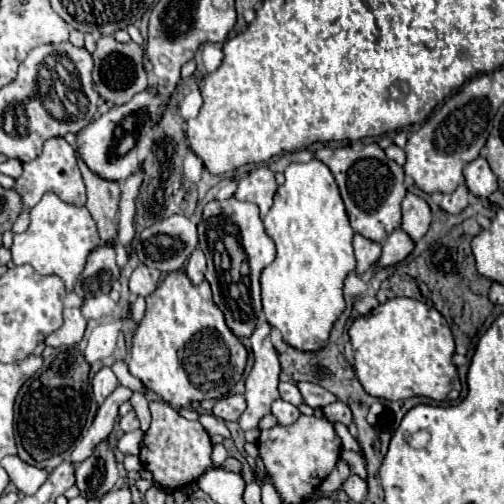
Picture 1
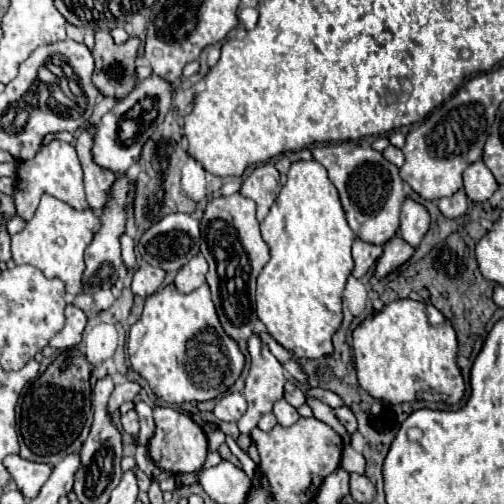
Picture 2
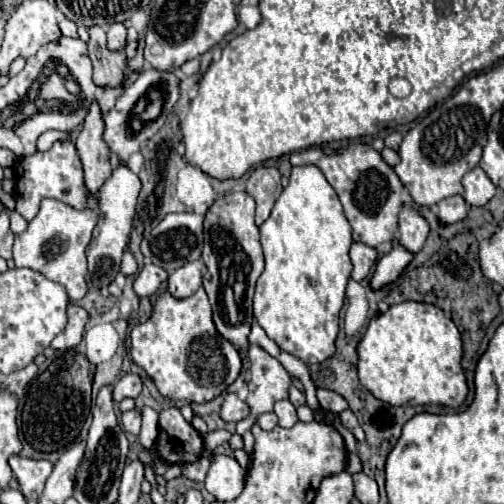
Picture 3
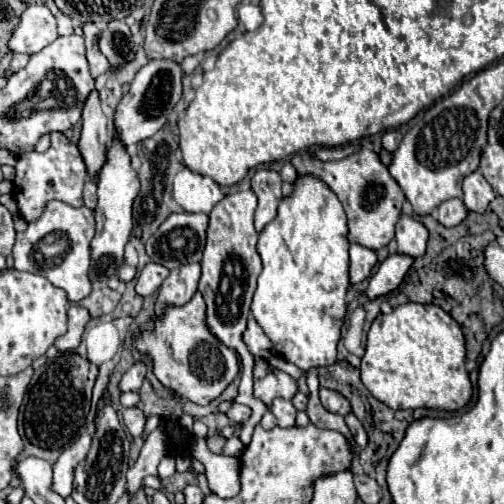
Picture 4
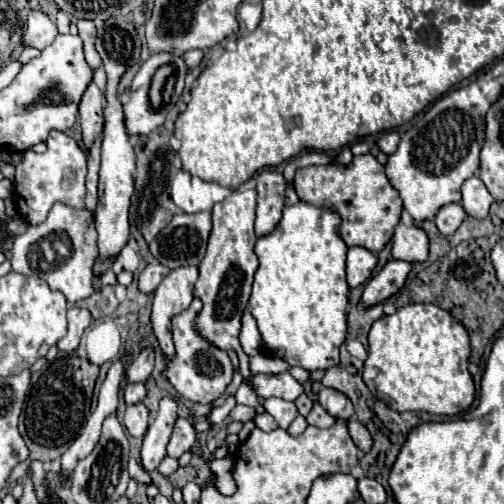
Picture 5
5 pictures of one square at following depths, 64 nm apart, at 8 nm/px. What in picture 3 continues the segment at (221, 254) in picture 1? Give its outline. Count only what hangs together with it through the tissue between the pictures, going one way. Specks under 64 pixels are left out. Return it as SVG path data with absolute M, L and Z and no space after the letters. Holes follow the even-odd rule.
M230 192L218 198L204 220L204 250L202 260L206 264L206 274L202 286L208 294L212 306L212 320L216 330L224 340L238 348L244 356L248 354L248 332L254 320L252 316L252 296L258 276L264 270L264 256L258 238L258 226L254 224L256 202L248 192Z

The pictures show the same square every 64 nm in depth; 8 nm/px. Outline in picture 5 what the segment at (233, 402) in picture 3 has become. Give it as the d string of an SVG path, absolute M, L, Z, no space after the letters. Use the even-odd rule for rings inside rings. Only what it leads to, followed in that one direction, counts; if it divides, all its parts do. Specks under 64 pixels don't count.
M236 404L230 412L230 418L240 420L240 422L250 422L254 420L254 416L256 416L256 410L252 406L242 406L242 404Z

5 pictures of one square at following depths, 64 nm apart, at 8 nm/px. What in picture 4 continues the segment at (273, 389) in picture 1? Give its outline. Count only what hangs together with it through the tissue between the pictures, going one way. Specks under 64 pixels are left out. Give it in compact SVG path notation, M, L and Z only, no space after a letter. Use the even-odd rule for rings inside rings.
M256 358L254 366L254 396L260 398L266 406L270 406L272 398L284 398L292 400L292 396L298 392L298 384L292 376L284 372L272 372L266 362Z

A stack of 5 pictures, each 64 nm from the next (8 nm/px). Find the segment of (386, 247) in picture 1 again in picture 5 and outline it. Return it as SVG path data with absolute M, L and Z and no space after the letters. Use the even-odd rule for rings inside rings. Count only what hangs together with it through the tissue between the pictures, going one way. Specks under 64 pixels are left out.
M390 260L390 262L366 284L360 304L362 304L364 308L370 308L370 306L376 306L376 304L384 302L386 298L394 296L394 294L404 286L410 268L412 268L412 264L408 264L408 262Z

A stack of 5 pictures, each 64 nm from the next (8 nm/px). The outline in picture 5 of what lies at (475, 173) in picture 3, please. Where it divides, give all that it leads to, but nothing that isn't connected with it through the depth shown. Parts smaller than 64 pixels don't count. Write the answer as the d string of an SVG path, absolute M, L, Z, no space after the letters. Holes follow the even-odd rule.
M478 176L468 178L462 184L462 200L460 206L464 208L464 212L476 220L482 220L488 216L488 208L494 202L492 194L486 190L484 182Z

